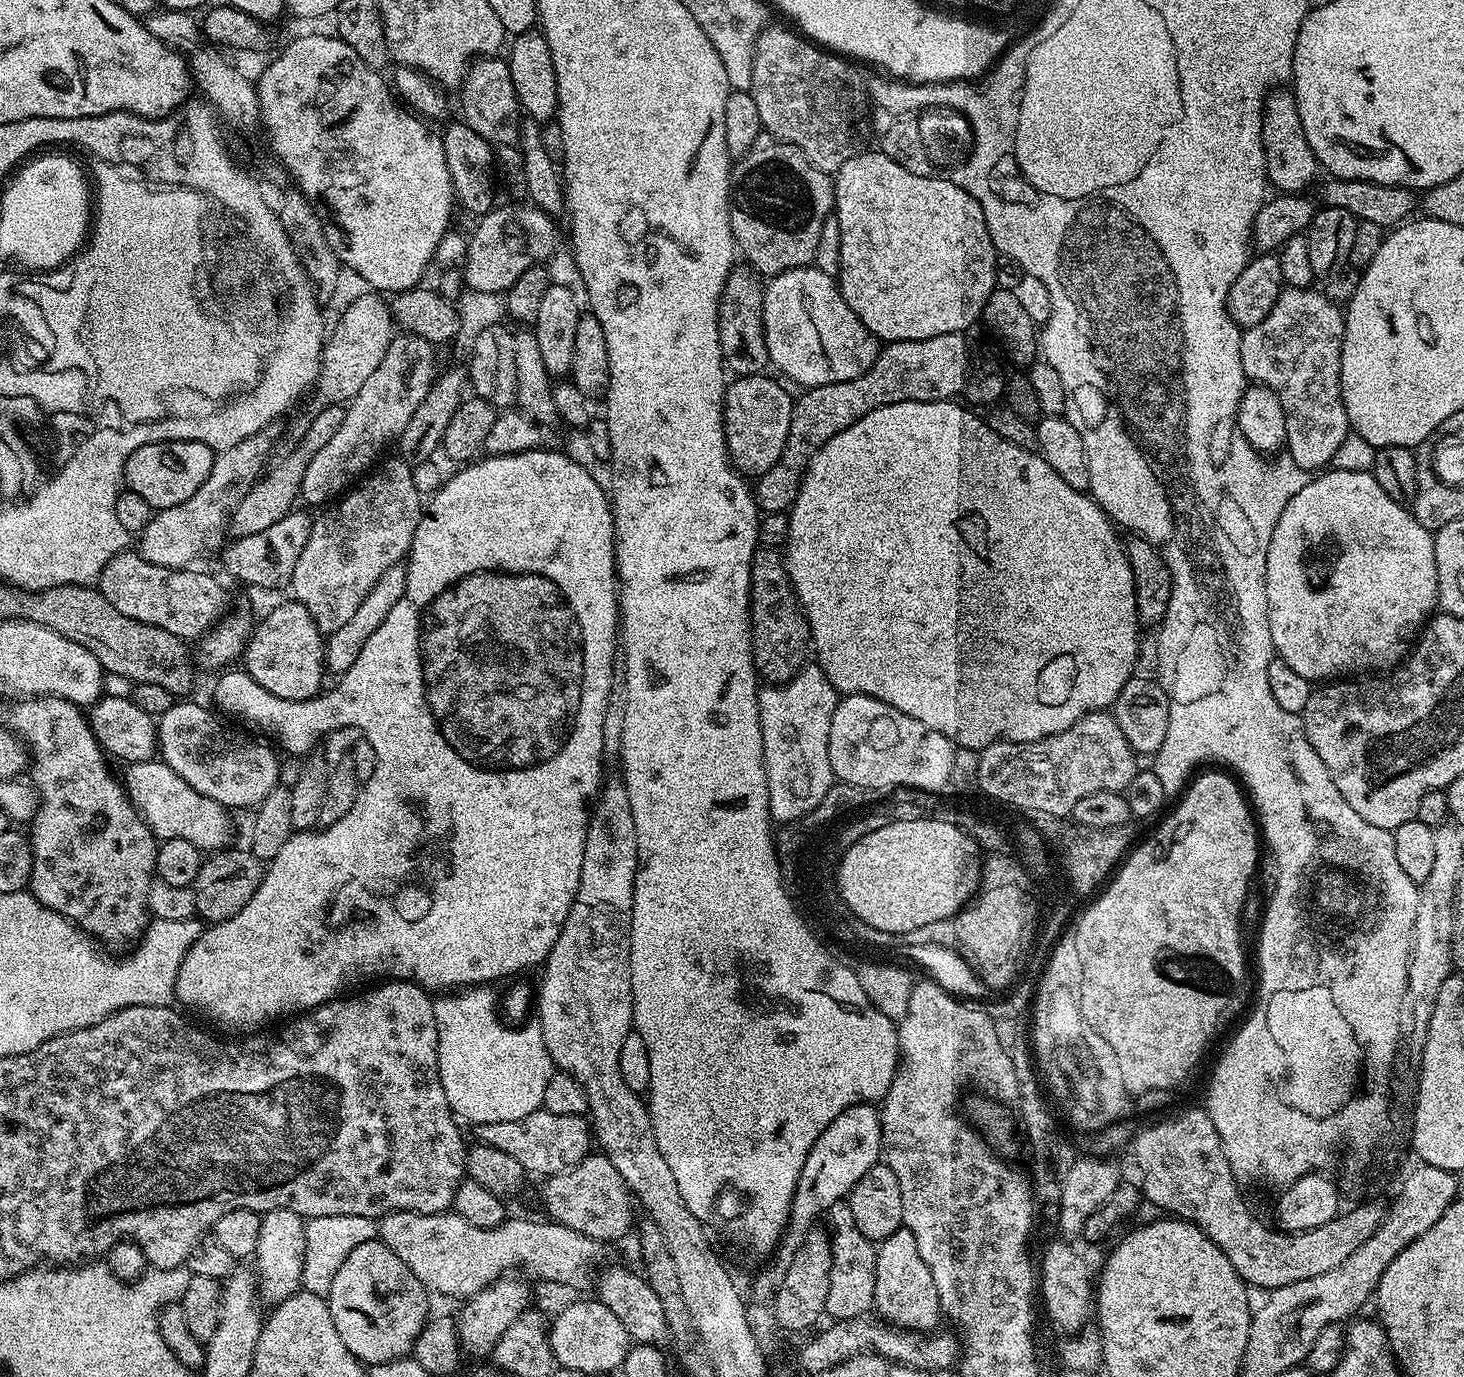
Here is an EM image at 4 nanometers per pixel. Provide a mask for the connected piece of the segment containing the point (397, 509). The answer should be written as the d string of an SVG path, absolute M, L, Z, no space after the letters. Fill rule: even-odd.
M399 458L383 460L375 465L376 476L365 475L355 487L345 491L331 506L325 507L320 517L317 515L313 519L310 542L306 542L306 550L302 550L298 566L294 566L291 599L310 610L314 622L325 634L345 624L358 606L362 606L362 598L374 590L374 582L378 582L378 578L382 578L390 566L401 563L412 549L412 539L422 515L422 496L414 488L411 478L413 465Z

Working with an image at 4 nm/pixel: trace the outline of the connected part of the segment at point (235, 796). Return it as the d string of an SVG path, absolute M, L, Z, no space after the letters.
M174 702L166 714L158 717L159 759L168 764L174 774L190 782L198 794L214 798L214 802L229 810L255 809L266 794L281 783L282 761L276 757L277 749L247 731L235 732L227 728L223 724L225 721L211 707L184 703L188 702Z

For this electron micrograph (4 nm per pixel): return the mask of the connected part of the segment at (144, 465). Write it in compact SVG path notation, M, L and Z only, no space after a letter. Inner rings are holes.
M154 442L138 446L124 463L124 484L127 491L138 494L153 510L178 506L186 498L194 498L198 486L210 478L210 466L214 466L216 453L202 442Z

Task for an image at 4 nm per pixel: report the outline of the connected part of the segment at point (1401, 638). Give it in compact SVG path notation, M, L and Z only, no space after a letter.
M1332 468L1324 470L1321 476L1313 475L1290 502L1286 502L1286 510L1282 510L1282 518L1278 518L1278 526L1274 526L1274 599L1268 609L1268 620L1274 641L1274 652L1279 659L1291 666L1302 678L1313 682L1332 682L1337 678L1348 678L1353 674L1368 674L1373 670L1391 670L1409 655L1414 641L1419 637L1423 627L1437 611L1436 591L1438 578L1434 566L1433 533L1424 528L1405 505L1394 502L1382 486L1372 477L1371 472L1355 472Z

